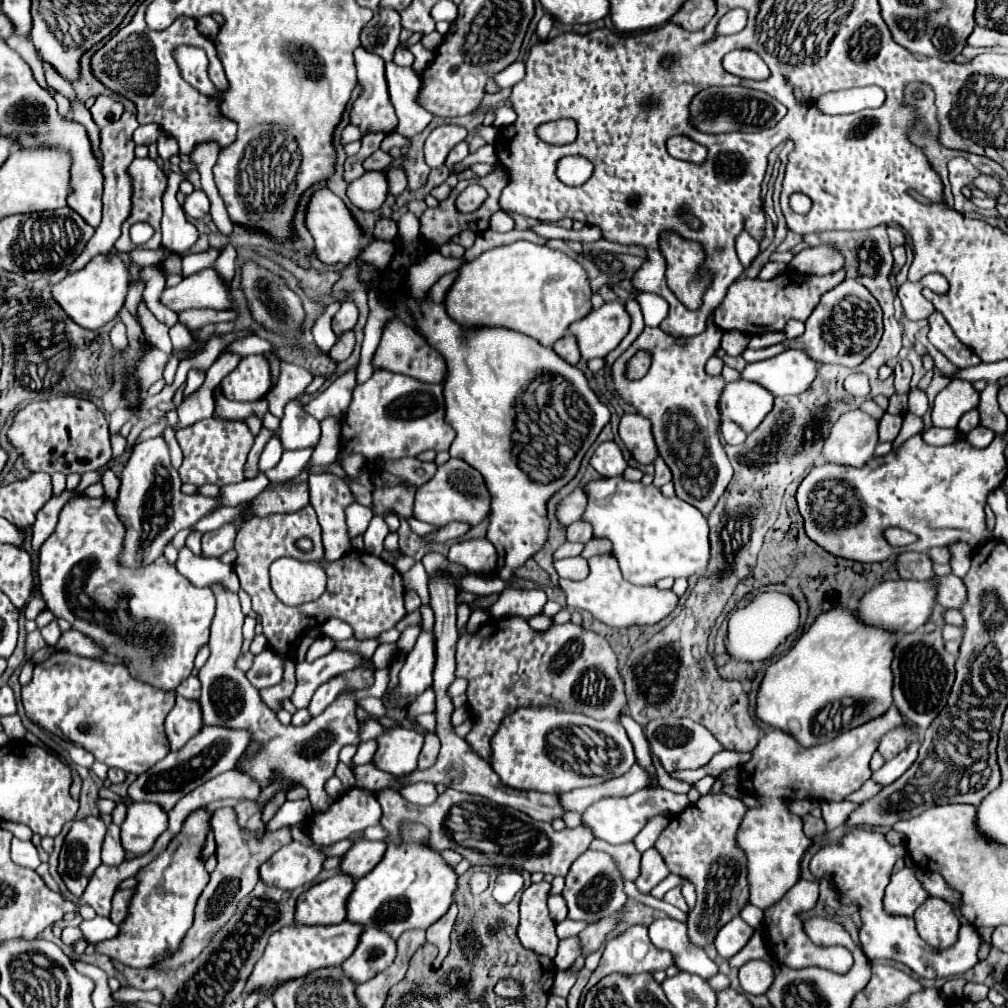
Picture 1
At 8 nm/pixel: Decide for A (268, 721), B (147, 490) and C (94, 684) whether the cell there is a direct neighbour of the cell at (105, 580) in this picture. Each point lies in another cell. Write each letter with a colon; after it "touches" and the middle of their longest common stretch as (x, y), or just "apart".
A: touches (213, 614)
B: touches (123, 542)
C: touches (145, 682)

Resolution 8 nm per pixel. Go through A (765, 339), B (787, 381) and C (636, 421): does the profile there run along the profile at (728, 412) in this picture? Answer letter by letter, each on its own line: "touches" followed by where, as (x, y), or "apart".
A: apart
B: touches (761, 385)
C: apart

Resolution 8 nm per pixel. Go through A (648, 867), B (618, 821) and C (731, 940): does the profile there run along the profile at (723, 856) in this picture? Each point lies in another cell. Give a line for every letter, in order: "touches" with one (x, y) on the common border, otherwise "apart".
A: touches (662, 859)
B: touches (680, 812)
C: touches (723, 926)

